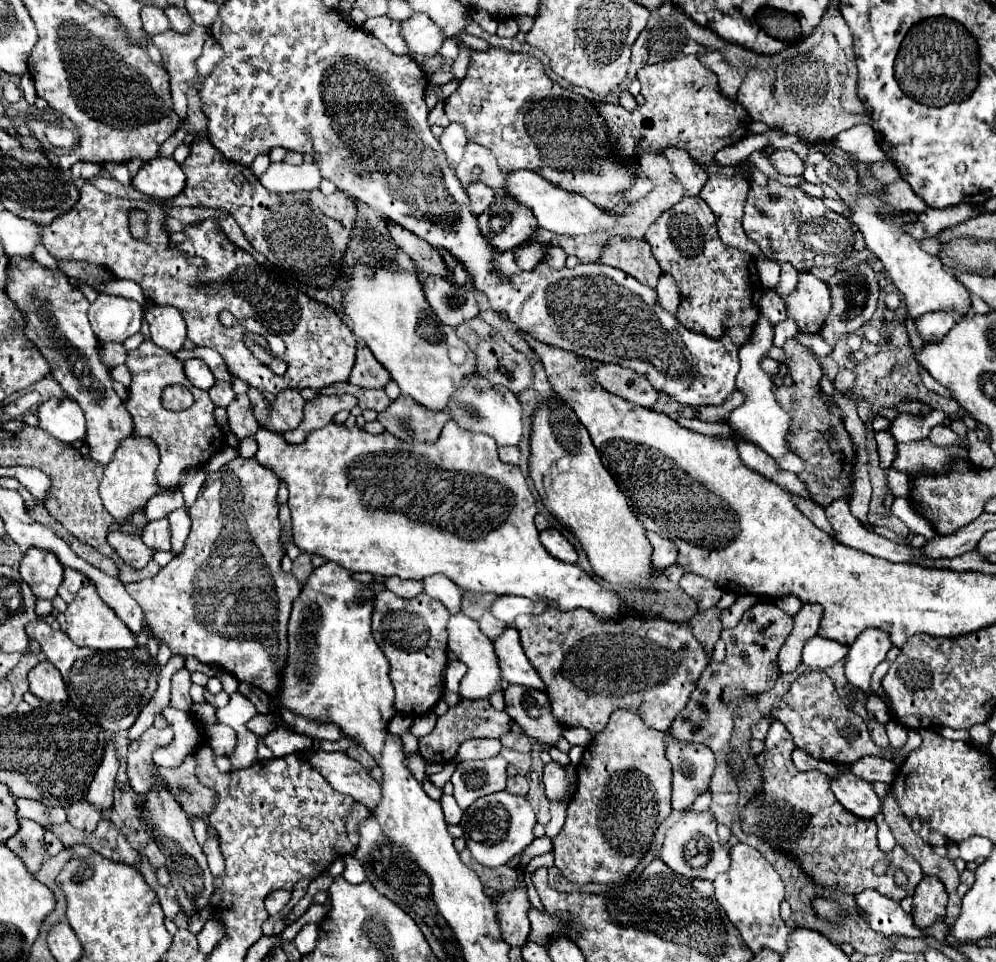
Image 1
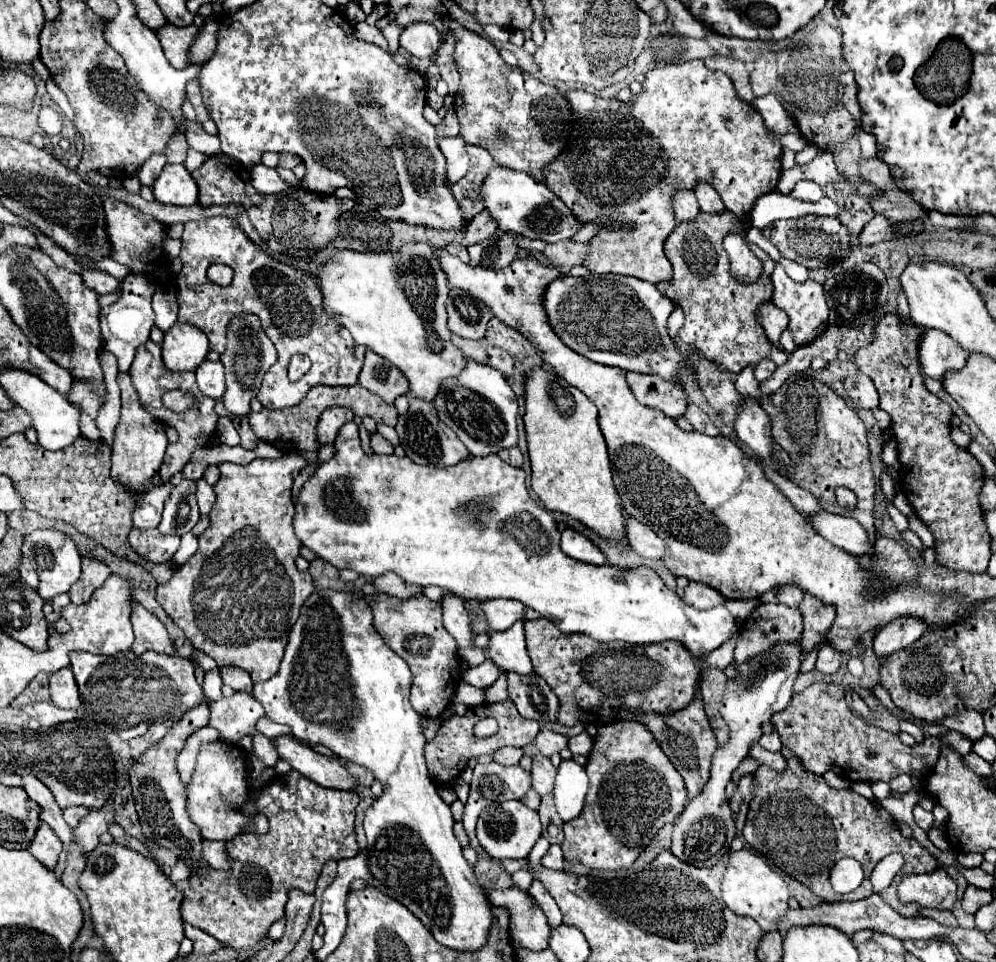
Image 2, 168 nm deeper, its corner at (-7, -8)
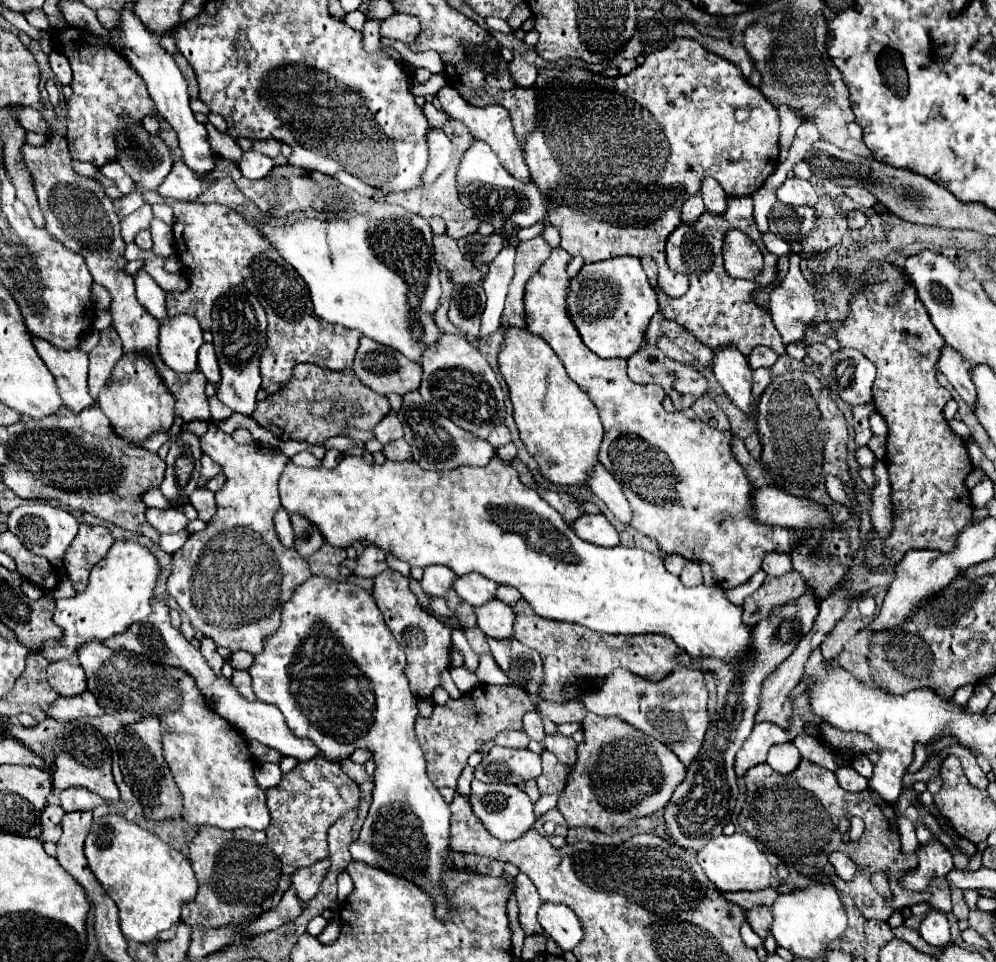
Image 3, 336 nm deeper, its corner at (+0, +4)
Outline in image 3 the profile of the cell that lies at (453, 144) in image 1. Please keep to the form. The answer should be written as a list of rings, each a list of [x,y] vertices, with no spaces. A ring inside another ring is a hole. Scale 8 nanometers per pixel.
[[[430,129],[428,131],[428,151],[430,161],[422,175],[422,185],[430,185],[438,179],[438,175],[450,165],[452,159],[452,141],[444,135],[442,129]]]

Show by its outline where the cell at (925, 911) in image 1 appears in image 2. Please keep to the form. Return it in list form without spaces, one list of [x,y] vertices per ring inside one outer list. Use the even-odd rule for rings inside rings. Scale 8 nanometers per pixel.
[[[935,869],[925,875],[903,875],[897,893],[903,903],[915,901],[921,907],[949,911],[955,903],[955,889],[955,881],[945,871]]]

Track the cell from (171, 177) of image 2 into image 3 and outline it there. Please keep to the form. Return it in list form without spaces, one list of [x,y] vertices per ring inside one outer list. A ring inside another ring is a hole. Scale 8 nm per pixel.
[[[176,159],[176,167],[172,167],[168,179],[158,187],[158,193],[172,201],[196,201],[202,195],[204,187],[200,177],[186,167],[182,159]]]

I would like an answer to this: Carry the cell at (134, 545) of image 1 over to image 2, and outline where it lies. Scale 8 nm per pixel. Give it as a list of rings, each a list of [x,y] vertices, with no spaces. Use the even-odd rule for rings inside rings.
[[[133,529],[129,533],[131,549],[151,563],[169,563],[179,541],[177,535],[161,535],[157,529]]]

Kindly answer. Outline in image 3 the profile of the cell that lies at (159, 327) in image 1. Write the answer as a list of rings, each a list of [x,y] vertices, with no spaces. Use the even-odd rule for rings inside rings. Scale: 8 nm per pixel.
[[[176,315],[160,325],[160,357],[176,373],[198,369],[196,355],[202,343],[202,329],[190,315]]]

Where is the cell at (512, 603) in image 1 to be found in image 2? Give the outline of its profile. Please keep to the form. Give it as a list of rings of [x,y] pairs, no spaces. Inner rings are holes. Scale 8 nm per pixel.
[[[491,599],[481,605],[491,631],[507,631],[515,621],[525,619],[527,607],[513,599]]]

